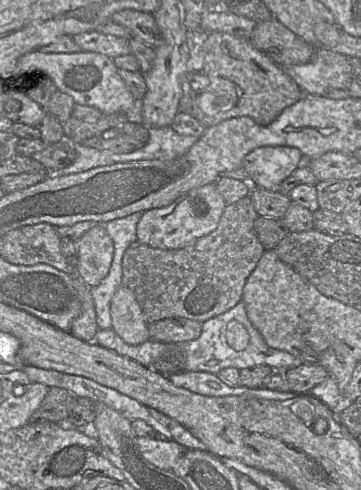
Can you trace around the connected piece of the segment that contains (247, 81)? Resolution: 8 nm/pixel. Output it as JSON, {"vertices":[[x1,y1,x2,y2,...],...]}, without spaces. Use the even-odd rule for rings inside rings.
{"vertices":[[218,31,208,33,204,36,203,58,202,73,209,78,210,84,196,95,193,117,205,128,241,116,248,116,262,126,269,125,285,108,296,103,305,94,298,84,282,70,281,66,256,49,248,38,240,38]]}

